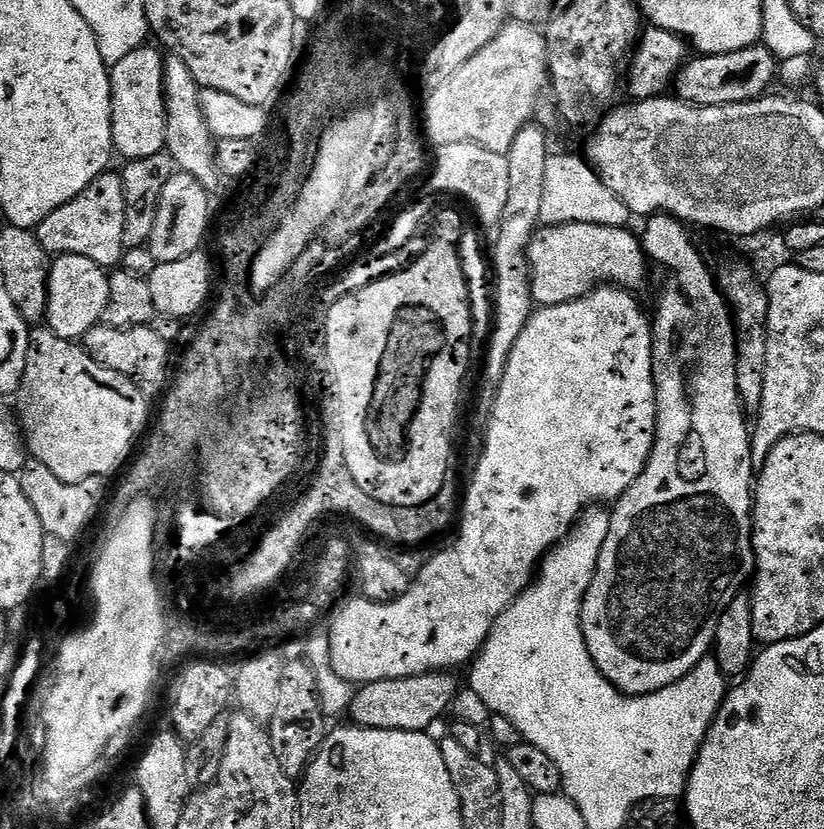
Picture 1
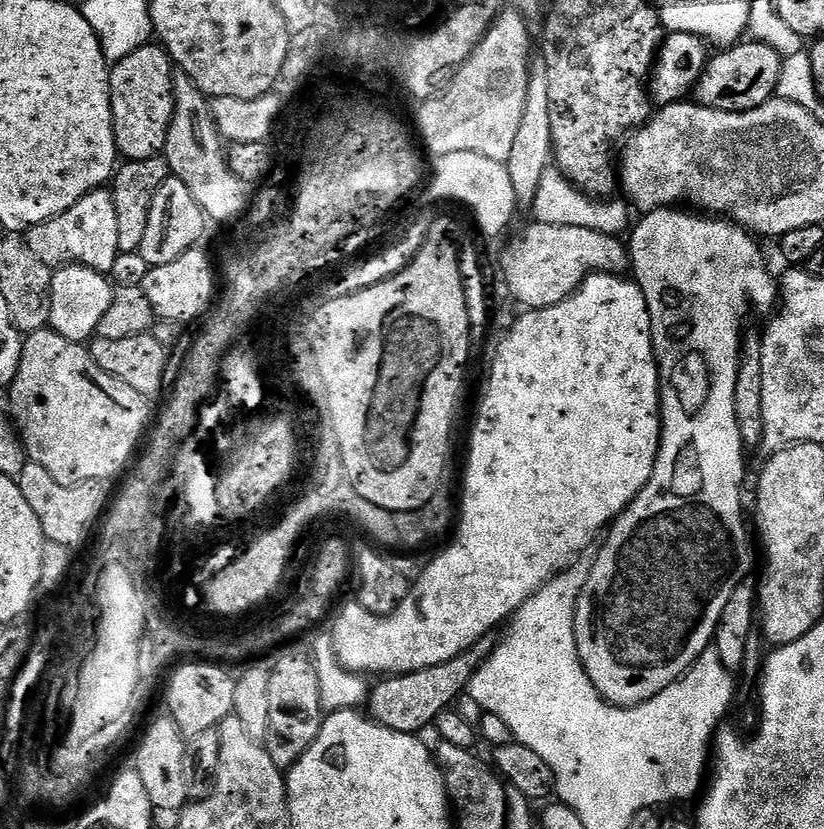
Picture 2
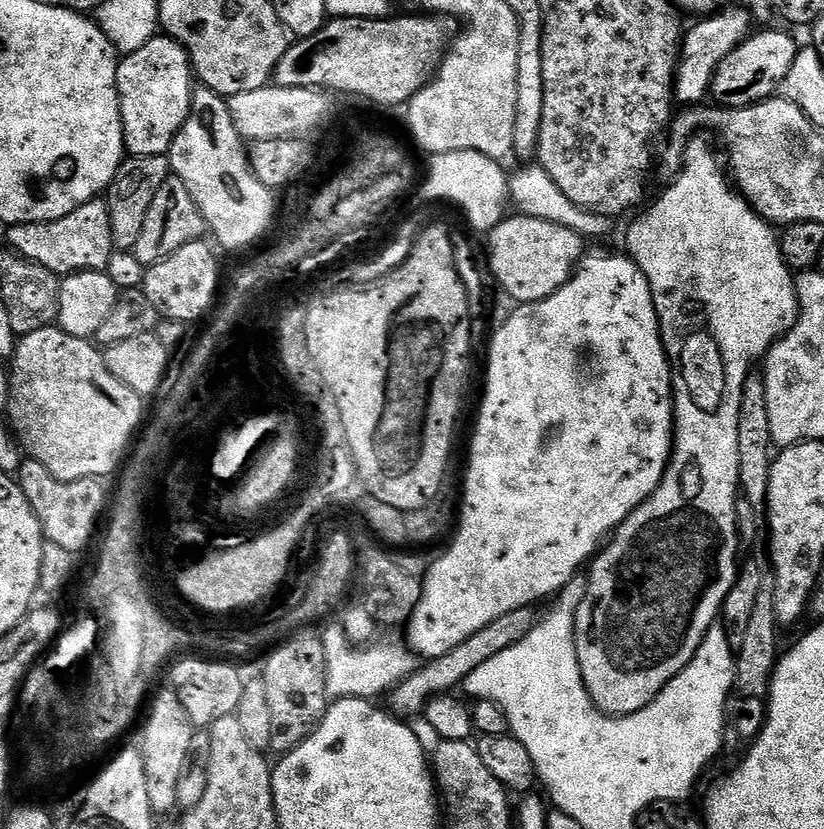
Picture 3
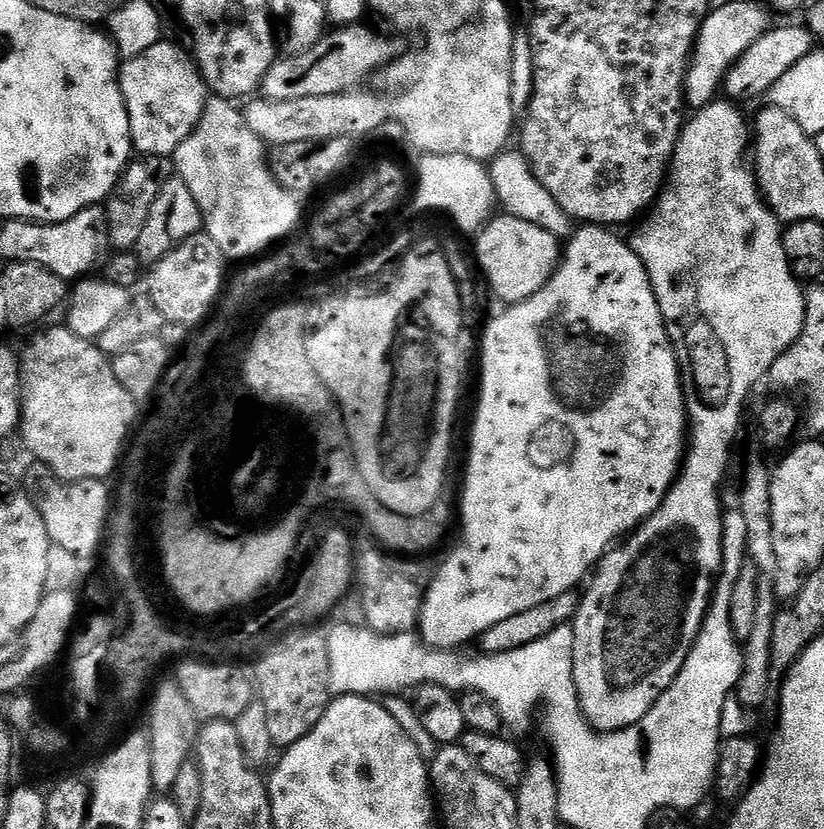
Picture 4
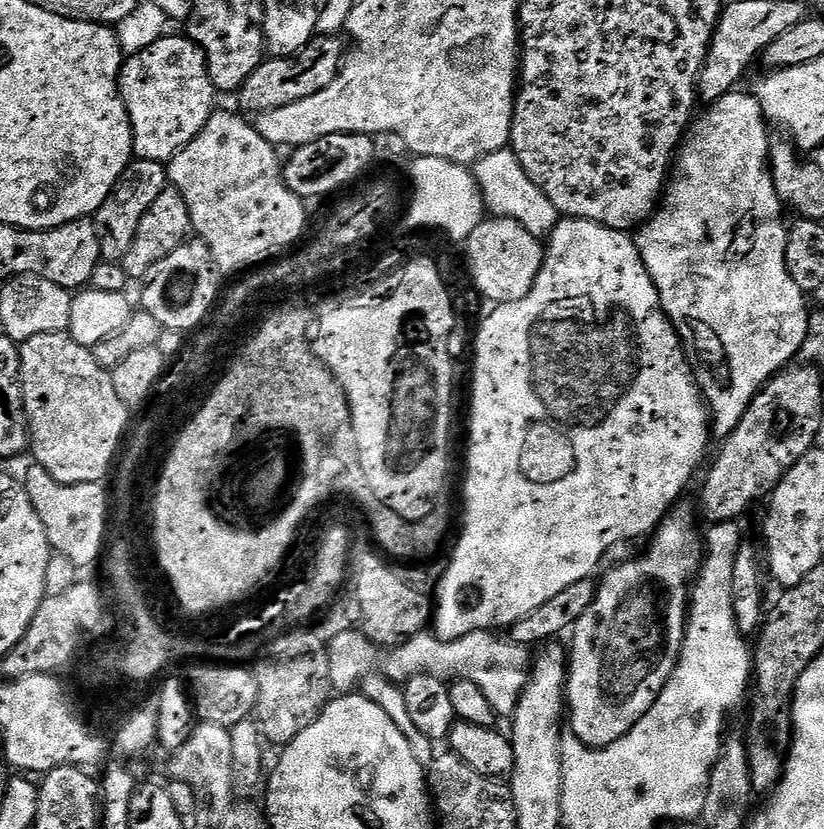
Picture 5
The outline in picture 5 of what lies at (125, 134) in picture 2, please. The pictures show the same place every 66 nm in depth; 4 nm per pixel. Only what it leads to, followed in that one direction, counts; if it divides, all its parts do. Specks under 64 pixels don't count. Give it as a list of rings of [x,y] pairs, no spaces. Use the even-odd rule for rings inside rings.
[[[165,34],[158,42],[154,42],[154,46],[146,46],[146,50],[131,53],[120,65],[118,94],[128,111],[128,121],[132,127],[132,151],[137,160],[171,160],[200,133],[217,107],[218,93],[208,73],[204,52],[187,35],[172,35]]]

